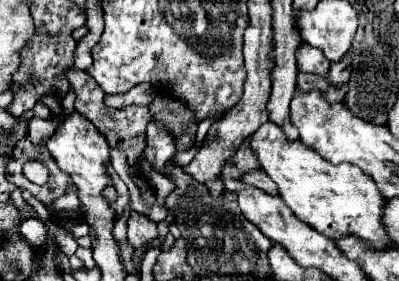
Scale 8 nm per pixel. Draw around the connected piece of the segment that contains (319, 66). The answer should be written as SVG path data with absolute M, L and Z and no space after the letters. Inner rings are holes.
M303 42L297 48L297 68L299 72L313 72L313 74L323 76L329 70L329 60L325 60L321 50Z

